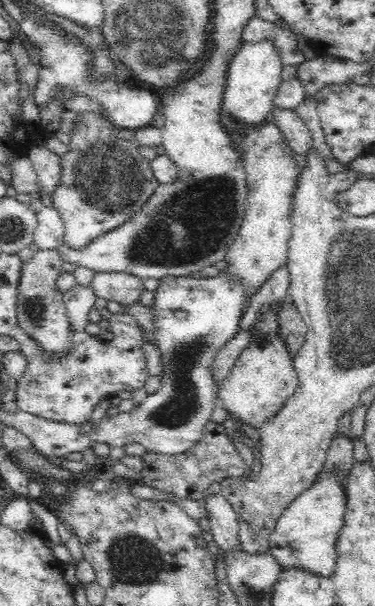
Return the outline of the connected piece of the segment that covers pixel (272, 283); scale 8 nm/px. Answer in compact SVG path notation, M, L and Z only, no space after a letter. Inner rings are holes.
M287 263L282 265L280 271L274 271L272 277L269 277L262 286L250 297L250 305L246 313L240 319L238 332L250 328L254 324L257 313L261 307L269 306L272 303L287 298L287 289L289 288L290 277L287 272Z

